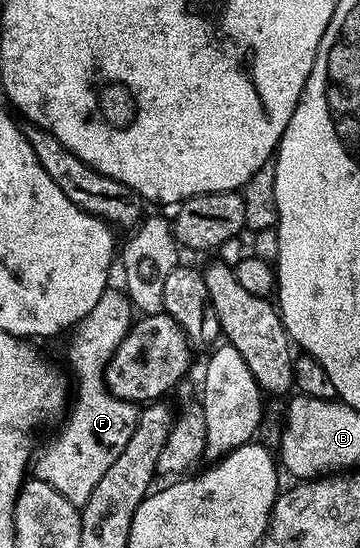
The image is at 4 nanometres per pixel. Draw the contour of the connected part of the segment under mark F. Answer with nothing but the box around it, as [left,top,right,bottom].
[41,287,139,509]

